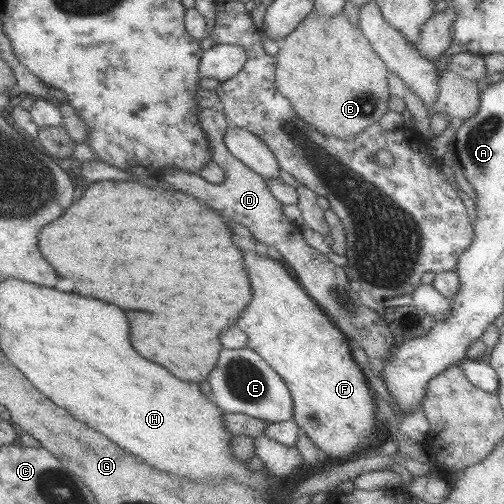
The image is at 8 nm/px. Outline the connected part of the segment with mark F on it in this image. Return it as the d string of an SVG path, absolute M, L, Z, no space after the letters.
M244 252L244 266L250 278L254 298L236 324L248 336L246 347L257 352L288 385L293 400L293 420L318 448L334 459L335 463L344 462L354 454L377 447L372 441L374 431L378 427L375 426L374 415L376 403L372 398L373 394L370 393L369 380L353 359L348 345L349 339L321 306L308 296L304 287L292 279L290 272L278 259L264 258L254 252Z

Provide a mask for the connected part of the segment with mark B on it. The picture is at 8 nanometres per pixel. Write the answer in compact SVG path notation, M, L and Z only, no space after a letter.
M310 11L295 30L281 41L279 53L275 57L277 89L292 103L295 113L324 136L334 136L338 140L354 140L356 134L364 132L364 128L374 121L379 121L382 115L390 110L388 67L361 29L350 23L344 11L330 18Z

